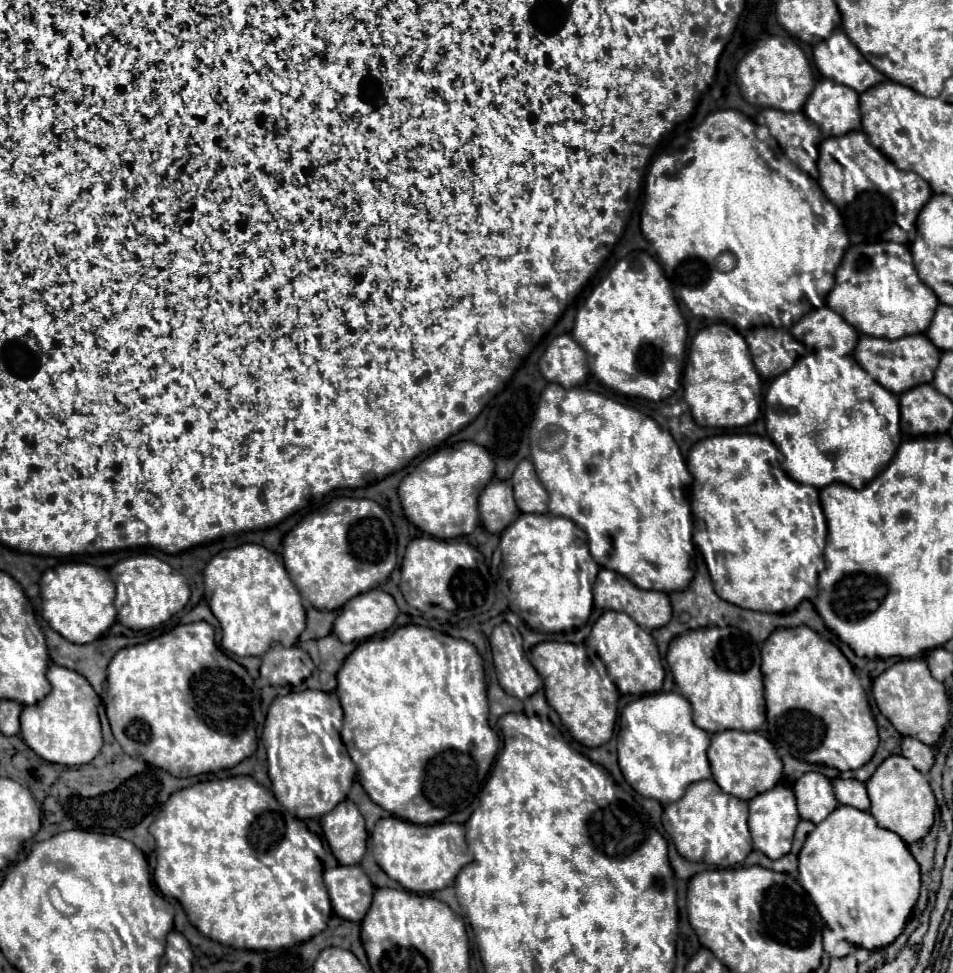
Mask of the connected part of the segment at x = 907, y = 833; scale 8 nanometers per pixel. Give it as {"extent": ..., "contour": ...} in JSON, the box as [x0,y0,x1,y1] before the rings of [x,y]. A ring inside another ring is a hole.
{"extent":[866,755,936,843],"contour":[[[890,755],[888,759],[884,759],[874,771],[874,775],[866,781],[866,789],[872,801],[870,813],[874,815],[878,825],[898,833],[904,843],[914,843],[930,831],[936,811],[934,793],[926,775],[916,771],[914,765],[902,755]]]}

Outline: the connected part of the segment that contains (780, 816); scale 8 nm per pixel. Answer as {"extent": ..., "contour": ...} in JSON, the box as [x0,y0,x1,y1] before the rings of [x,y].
{"extent":[748,785,800,859],"contour":[[[776,785],[774,789],[770,789],[766,793],[760,793],[756,799],[750,801],[748,827],[750,827],[754,849],[762,851],[770,859],[780,859],[786,853],[790,853],[792,837],[794,837],[794,831],[796,831],[798,823],[800,823],[800,815],[796,811],[796,797],[792,787]]]}

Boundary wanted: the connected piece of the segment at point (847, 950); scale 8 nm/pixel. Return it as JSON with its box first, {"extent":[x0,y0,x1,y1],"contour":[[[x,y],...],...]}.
{"extent":[824,929,856,957],"contour":[[[824,929],[824,951],[826,951],[826,955],[830,955],[830,957],[844,957],[844,955],[850,955],[856,947],[854,945],[850,945],[848,941],[844,941],[844,939],[840,939],[838,935],[834,935],[834,931],[832,929]]]}

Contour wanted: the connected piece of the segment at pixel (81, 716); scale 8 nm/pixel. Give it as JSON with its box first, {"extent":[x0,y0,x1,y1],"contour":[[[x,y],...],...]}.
{"extent":[20,663,102,767],"contour":[[[52,663],[48,667],[48,681],[52,691],[34,705],[26,705],[20,713],[22,739],[42,759],[66,767],[90,763],[102,749],[102,729],[98,719],[100,697],[92,685],[76,671]]]}

